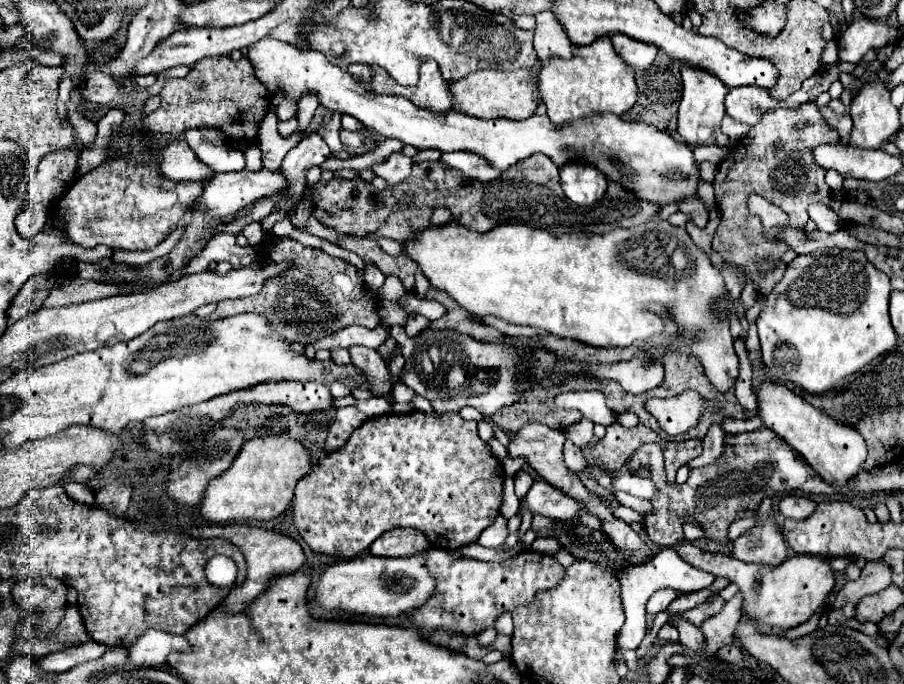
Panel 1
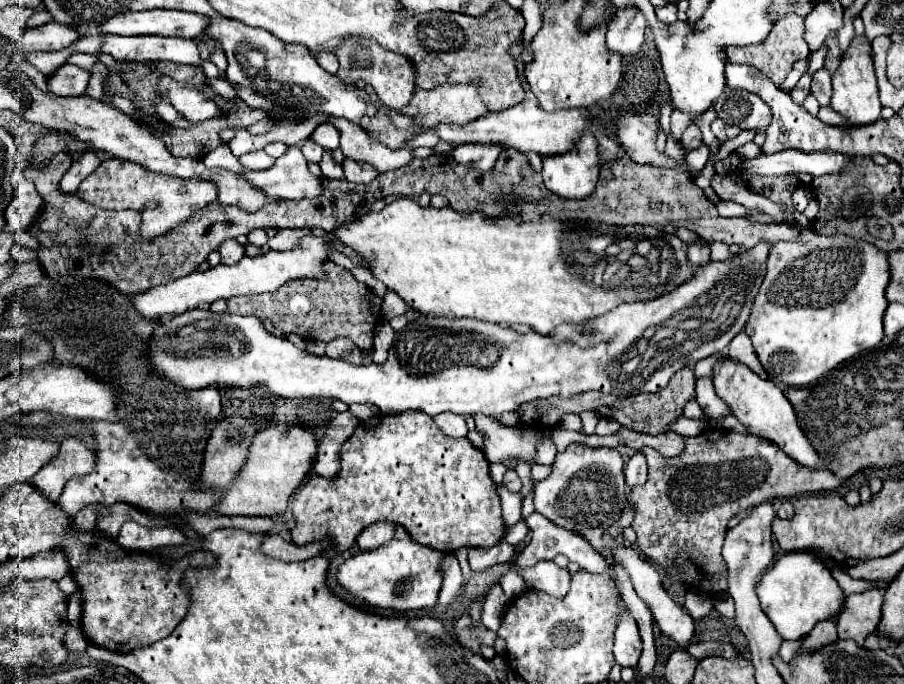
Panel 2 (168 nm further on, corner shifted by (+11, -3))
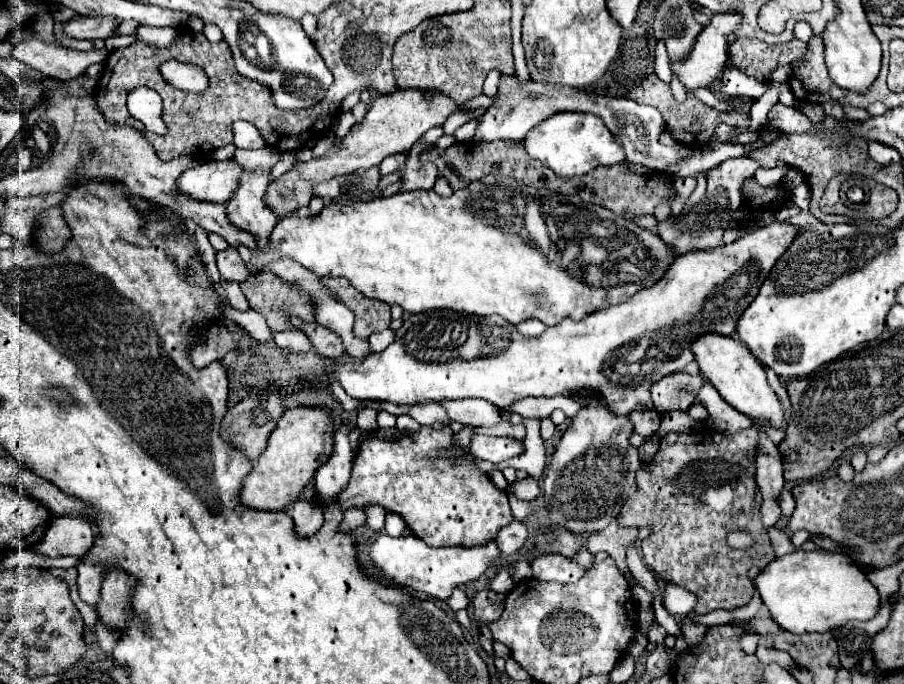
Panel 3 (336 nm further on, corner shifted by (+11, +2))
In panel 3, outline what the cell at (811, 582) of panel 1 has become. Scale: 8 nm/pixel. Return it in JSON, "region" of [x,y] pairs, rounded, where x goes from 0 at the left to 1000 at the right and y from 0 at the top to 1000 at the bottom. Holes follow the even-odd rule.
{"region":[[[884,803],[875,811],[853,820],[835,844],[835,858],[837,858],[844,882],[853,893],[855,908],[873,925],[915,925],[915,923],[924,923],[924,920],[937,914],[937,908],[941,908],[941,905],[961,908],[970,899],[972,885],[975,885],[968,855],[961,846],[957,846],[957,838],[944,823],[944,817],[939,817],[933,808],[919,808],[919,806],[910,806],[910,803],[902,803],[902,806]]]}

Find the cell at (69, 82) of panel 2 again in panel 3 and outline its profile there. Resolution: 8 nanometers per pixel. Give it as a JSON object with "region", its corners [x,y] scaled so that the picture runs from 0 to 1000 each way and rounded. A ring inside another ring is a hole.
{"region":[[[39,54],[17,66],[17,77],[14,77],[17,86],[65,118],[76,118],[76,115],[92,110],[98,95],[103,95],[105,89],[116,89],[118,80],[121,80],[118,72],[81,75],[67,66],[50,63]]]}

